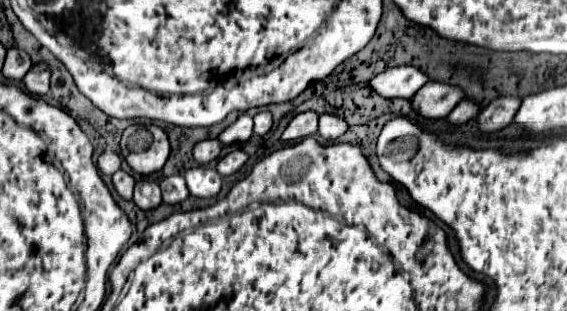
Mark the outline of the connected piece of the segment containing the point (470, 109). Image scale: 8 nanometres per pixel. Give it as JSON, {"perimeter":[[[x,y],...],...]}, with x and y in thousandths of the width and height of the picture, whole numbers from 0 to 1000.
{"perimeter":[[[813,322],[802,347],[799,347],[799,360],[792,360],[792,373],[785,379],[792,399],[802,399],[802,405],[813,405],[813,399],[820,399],[824,386],[831,386],[831,379],[838,379],[845,367],[845,341],[838,334],[838,328],[831,328],[831,322]]]}

